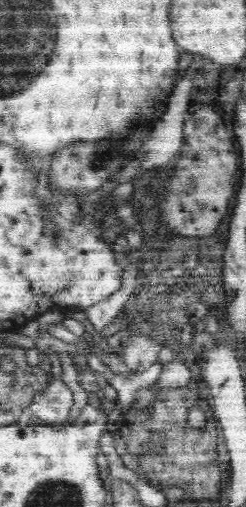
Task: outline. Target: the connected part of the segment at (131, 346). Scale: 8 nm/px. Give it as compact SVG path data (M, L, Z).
M134 337L132 341L126 341L126 348L121 358L131 373L135 374L154 365L162 347L161 341L157 341L157 339Z

